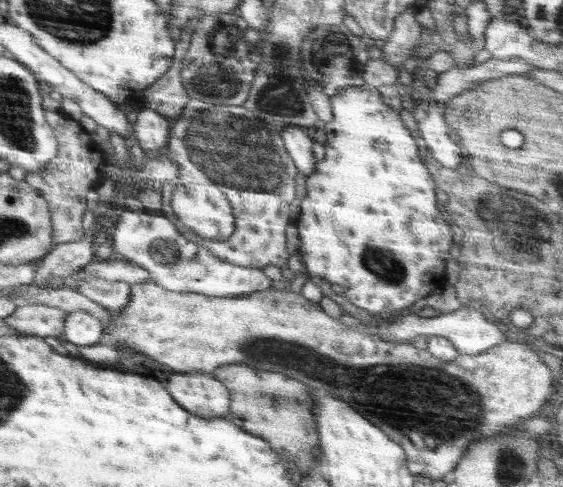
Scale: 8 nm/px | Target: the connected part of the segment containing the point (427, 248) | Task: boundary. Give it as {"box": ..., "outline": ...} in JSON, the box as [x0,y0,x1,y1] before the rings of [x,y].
{"box":[294,84,453,315],"outline":[[[369,84],[361,86],[349,86],[330,96],[333,121],[324,125],[326,131],[326,143],[324,144],[325,155],[322,160],[317,161],[315,173],[307,175],[305,199],[297,203],[294,215],[296,227],[299,230],[300,259],[304,264],[305,273],[310,278],[317,277],[327,280],[331,284],[341,287],[343,297],[348,301],[348,307],[360,313],[383,313],[383,315],[397,315],[405,307],[419,306],[420,301],[447,286],[446,282],[446,260],[449,249],[453,247],[453,235],[451,226],[444,220],[443,214],[437,208],[437,186],[431,177],[429,170],[423,165],[418,154],[418,145],[410,131],[403,125],[400,113],[393,111],[389,105],[383,102],[376,87]]]}

